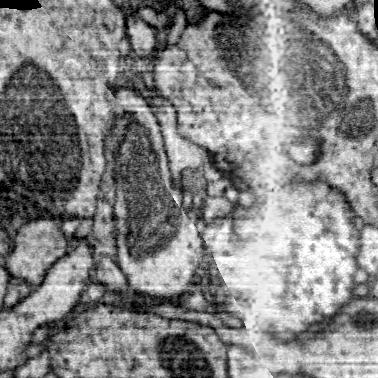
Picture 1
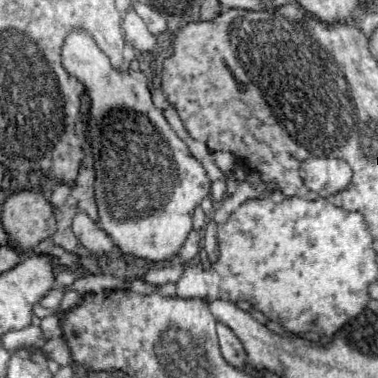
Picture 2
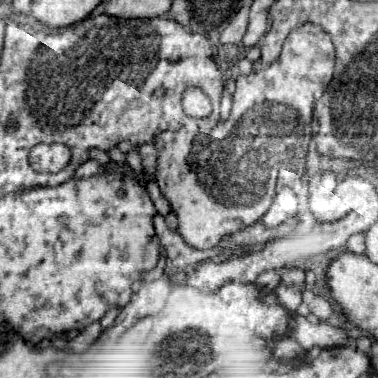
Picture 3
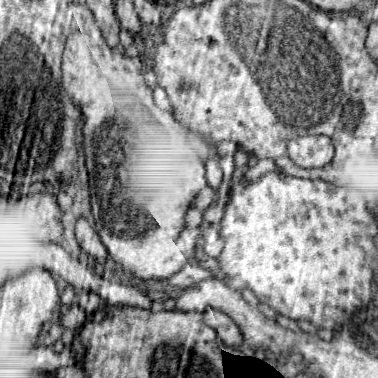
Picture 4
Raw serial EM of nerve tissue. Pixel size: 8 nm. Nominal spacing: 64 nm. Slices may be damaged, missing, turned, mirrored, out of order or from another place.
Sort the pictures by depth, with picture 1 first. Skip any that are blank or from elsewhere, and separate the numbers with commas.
1, 2, 4, 3

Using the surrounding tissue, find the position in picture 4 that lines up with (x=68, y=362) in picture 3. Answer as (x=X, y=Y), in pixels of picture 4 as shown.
(x=295, y=351)

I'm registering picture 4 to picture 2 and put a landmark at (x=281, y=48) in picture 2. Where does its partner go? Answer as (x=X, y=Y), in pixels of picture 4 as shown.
(x=279, y=36)

